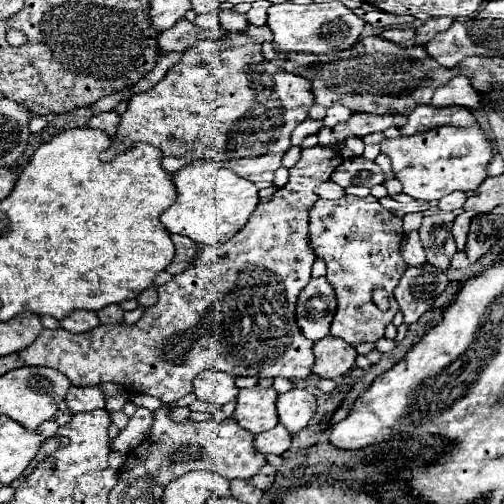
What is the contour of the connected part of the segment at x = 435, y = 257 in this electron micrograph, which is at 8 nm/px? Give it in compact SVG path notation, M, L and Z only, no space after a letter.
M439 211L437 215L425 217L421 227L419 227L419 235L421 235L421 243L427 251L427 261L435 267L439 267L441 271L445 271L449 267L451 257L457 253L453 235L451 235L451 227L453 227L453 219L455 219L457 211Z

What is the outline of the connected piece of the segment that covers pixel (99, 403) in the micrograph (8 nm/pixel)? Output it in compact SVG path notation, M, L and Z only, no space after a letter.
M71 385L65 397L65 403L71 413L83 413L83 411L95 411L105 407L105 393L101 385L91 385L91 387L75 387Z

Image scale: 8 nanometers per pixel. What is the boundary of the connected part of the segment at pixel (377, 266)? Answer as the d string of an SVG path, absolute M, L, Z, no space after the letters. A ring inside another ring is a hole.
M343 195L341 199L317 199L309 211L309 243L313 253L325 261L327 275L337 295L337 313L331 323L331 335L351 345L363 341L375 343L399 311L393 289L399 283L407 263L401 259L401 241L405 237L401 217L389 213L373 195ZM383 287L389 293L389 309L383 313L371 301L371 291Z

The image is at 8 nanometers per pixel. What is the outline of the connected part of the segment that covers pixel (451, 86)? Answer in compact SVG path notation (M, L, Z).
M465 75L453 77L447 85L435 89L431 105L435 107L447 107L447 105L459 105L467 109L479 109L479 93L473 89L471 81Z

